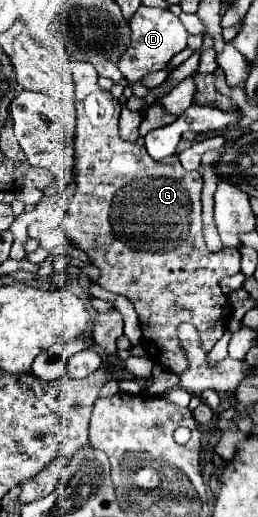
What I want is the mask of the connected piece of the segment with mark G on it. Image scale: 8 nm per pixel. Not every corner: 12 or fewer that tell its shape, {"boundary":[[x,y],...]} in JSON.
{"boundary":[[89,62],[75,82],[67,238],[133,302],[181,374],[211,350],[237,248],[209,252],[201,174],[119,136]]}

